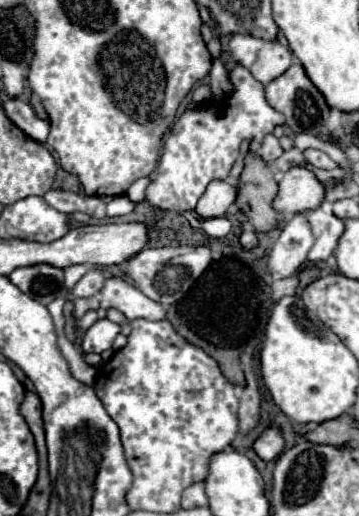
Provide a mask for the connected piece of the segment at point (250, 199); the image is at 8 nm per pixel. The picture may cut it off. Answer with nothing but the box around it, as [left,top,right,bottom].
[232,153,278,233]

